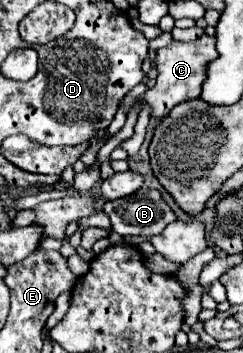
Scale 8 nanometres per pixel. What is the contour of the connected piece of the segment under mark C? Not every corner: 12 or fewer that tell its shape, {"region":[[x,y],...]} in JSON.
{"region":[[216,36],[158,50],[156,86],[146,90],[154,118],[202,92],[218,58]]}

